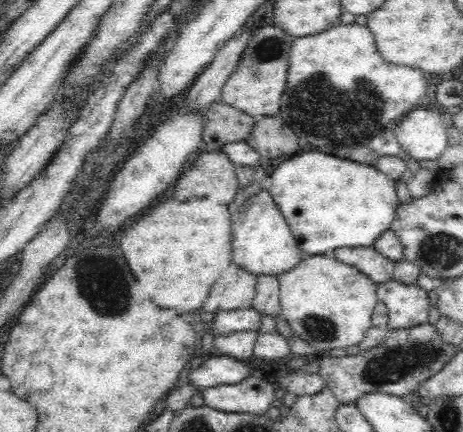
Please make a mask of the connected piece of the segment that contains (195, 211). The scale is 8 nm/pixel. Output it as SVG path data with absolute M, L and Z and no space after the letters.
M168 199L152 207L146 215L142 215L138 221L134 221L122 235L122 251L124 257L138 279L142 291L154 299L160 307L166 309L178 309L178 313L194 311L202 307L202 303L208 297L210 287L216 283L219 275L231 263L232 255L232 232L231 214L228 205L219 201L208 199L192 199L192 201L176 201Z

